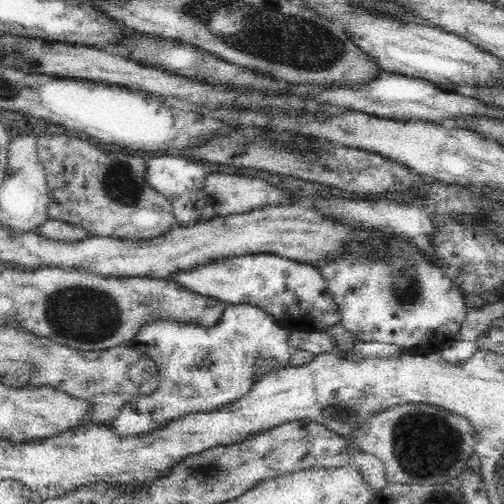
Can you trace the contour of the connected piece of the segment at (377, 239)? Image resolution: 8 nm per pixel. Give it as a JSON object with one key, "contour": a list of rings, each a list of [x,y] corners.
{"contour":[[[369,229],[367,241],[346,241],[335,255],[325,256],[317,269],[327,282],[327,289],[340,309],[342,326],[356,341],[396,344],[413,355],[439,353],[459,339],[462,324],[471,308],[466,306],[463,292],[444,275],[440,266],[426,259],[411,240],[394,231]]]}

